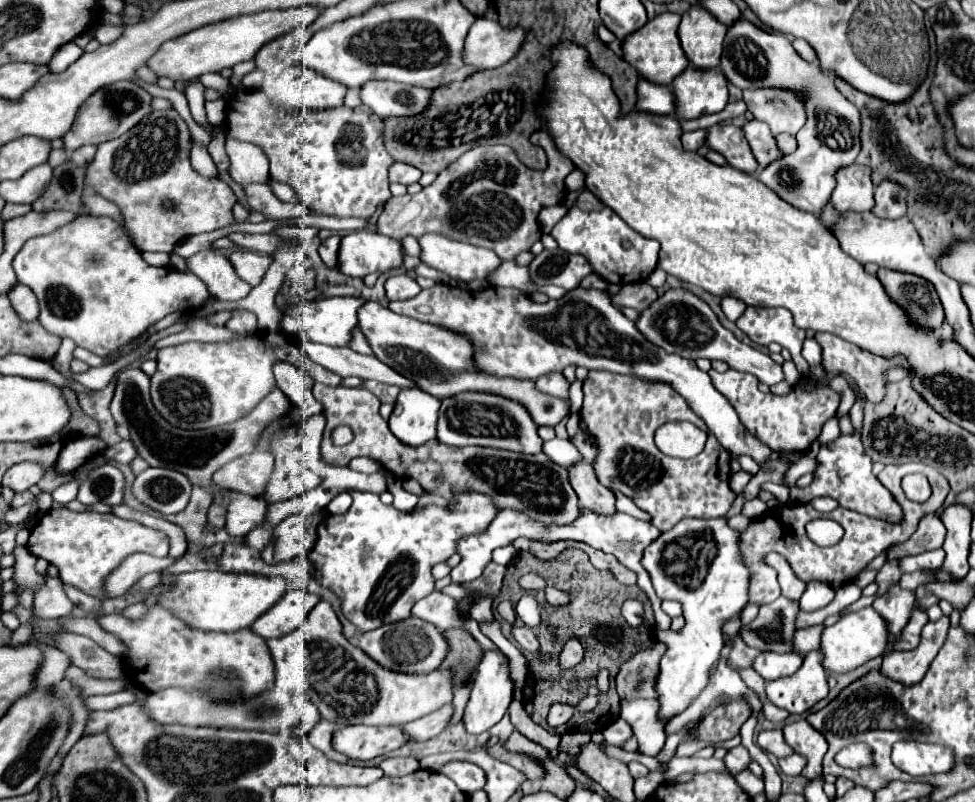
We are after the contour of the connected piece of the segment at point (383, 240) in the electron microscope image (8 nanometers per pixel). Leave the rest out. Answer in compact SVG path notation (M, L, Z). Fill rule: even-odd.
M369 229L351 231L343 235L337 271L347 277L365 277L373 271L399 269L403 263L403 249L399 241L373 233Z

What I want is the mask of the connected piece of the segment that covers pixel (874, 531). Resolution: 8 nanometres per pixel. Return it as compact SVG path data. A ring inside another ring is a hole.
M907 463L907 465L887 465L879 475L877 479L893 493L895 501L903 507L903 523L887 523L887 521L881 521L881 519L873 519L873 517L867 517L867 515L861 515L861 513L855 513L855 511L849 511L849 509L835 509L827 515L823 515L825 519L833 519L837 521L845 533L841 537L839 543L831 545L831 547L819 547L815 545L807 533L805 533L805 525L813 519L819 519L819 511L815 511L809 503L799 503L799 505L781 505L773 511L769 511L769 515L773 519L779 521L779 527L783 527L783 531L767 531L767 525L765 525L765 515L761 519L753 519L751 525L741 533L741 551L745 555L745 563L747 567L751 569L751 591L749 591L749 603L759 603L759 605L765 605L769 601L775 599L775 577L757 577L757 561L761 561L767 553L771 551L777 551L781 553L789 565L793 567L793 571L797 573L797 577L805 583L817 579L817 581L823 581L827 583L829 587L833 589L839 589L841 585L853 581L859 571L863 571L867 567L869 561L873 561L879 553L883 553L885 549L889 549L891 545L901 545L905 543L915 531L917 531L917 525L921 521L921 517L929 515L929 513L937 513L941 511L943 507L943 501L949 493L949 483L947 479L933 467L927 467L927 465L921 465L921 463ZM907 473L921 473L929 479L929 485L933 489L933 495L925 501L925 503L915 503L915 501L909 501L901 489L901 479L903 475Z

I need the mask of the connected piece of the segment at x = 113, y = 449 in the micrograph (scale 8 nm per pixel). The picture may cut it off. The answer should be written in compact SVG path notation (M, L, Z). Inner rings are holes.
M121 441L117 445L111 445L103 453L103 457L107 461L117 461L117 463L131 463L135 459L135 455L137 455L137 451L135 451L135 447L133 447L131 441Z

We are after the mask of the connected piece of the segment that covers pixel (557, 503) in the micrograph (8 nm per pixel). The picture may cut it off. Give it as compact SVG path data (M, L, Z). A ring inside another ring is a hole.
M315 383L313 395L325 407L325 433L321 441L323 461L333 465L347 465L355 457L373 457L381 467L389 469L395 477L415 479L427 493L445 497L447 503L453 501L453 493L461 489L477 489L489 493L501 509L521 509L529 517L543 523L571 523L579 517L579 503L595 513L611 515L615 513L615 495L597 481L595 469L583 461L571 465L569 469L553 463L545 453L521 455L513 451L489 449L489 447L449 447L439 441L431 441L425 447L407 447L393 437L389 425L379 415L379 399L367 389L349 387L329 387ZM339 425L349 425L353 431L353 441L345 447L335 447L331 433Z

